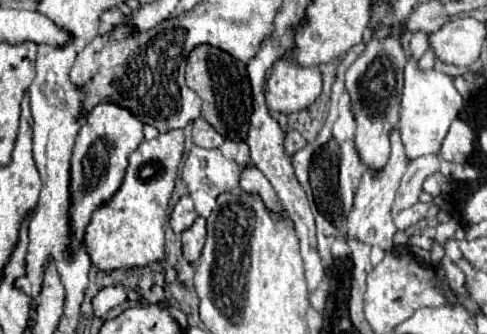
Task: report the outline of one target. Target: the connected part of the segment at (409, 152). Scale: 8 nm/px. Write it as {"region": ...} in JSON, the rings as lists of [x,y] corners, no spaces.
{"region":[[[409,59],[409,63],[405,65],[405,87],[401,97],[401,121],[399,121],[399,133],[407,159],[413,161],[423,155],[439,157],[439,149],[449,131],[449,125],[457,119],[463,105],[465,101],[457,93],[453,85],[453,77],[435,69],[421,71],[417,67],[417,61]]]}

